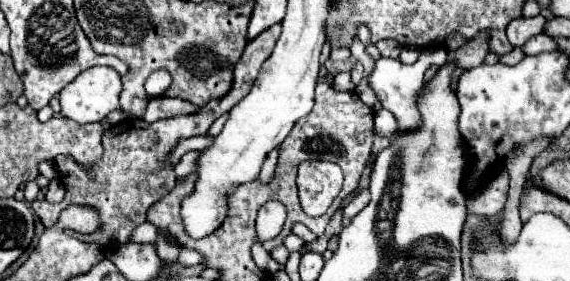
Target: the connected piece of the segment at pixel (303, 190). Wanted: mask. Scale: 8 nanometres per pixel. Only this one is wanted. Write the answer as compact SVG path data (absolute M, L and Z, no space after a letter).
M305 160L299 164L297 188L301 208L309 216L323 216L343 184L343 172L335 162Z

